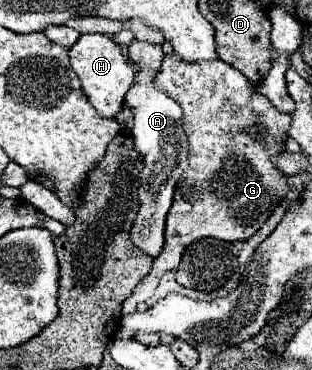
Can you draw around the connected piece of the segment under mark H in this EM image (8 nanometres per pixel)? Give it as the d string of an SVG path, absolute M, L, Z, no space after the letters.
M81 34L75 46L69 48L69 58L71 58L71 68L79 76L83 92L91 102L91 106L103 118L109 118L109 120L115 118L123 110L123 100L135 82L135 70L129 64L129 56L125 56L121 46L117 46L109 36Z

